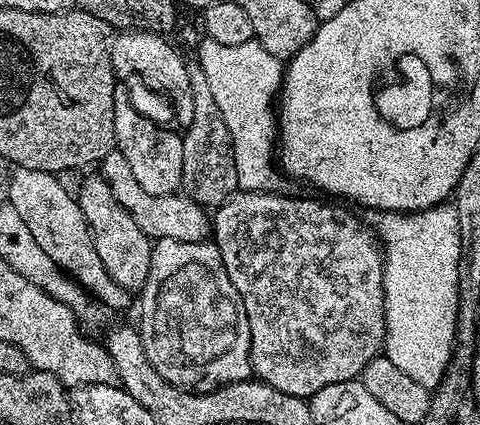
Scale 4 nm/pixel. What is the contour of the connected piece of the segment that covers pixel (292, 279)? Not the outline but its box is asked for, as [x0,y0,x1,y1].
[211,189,385,397]

